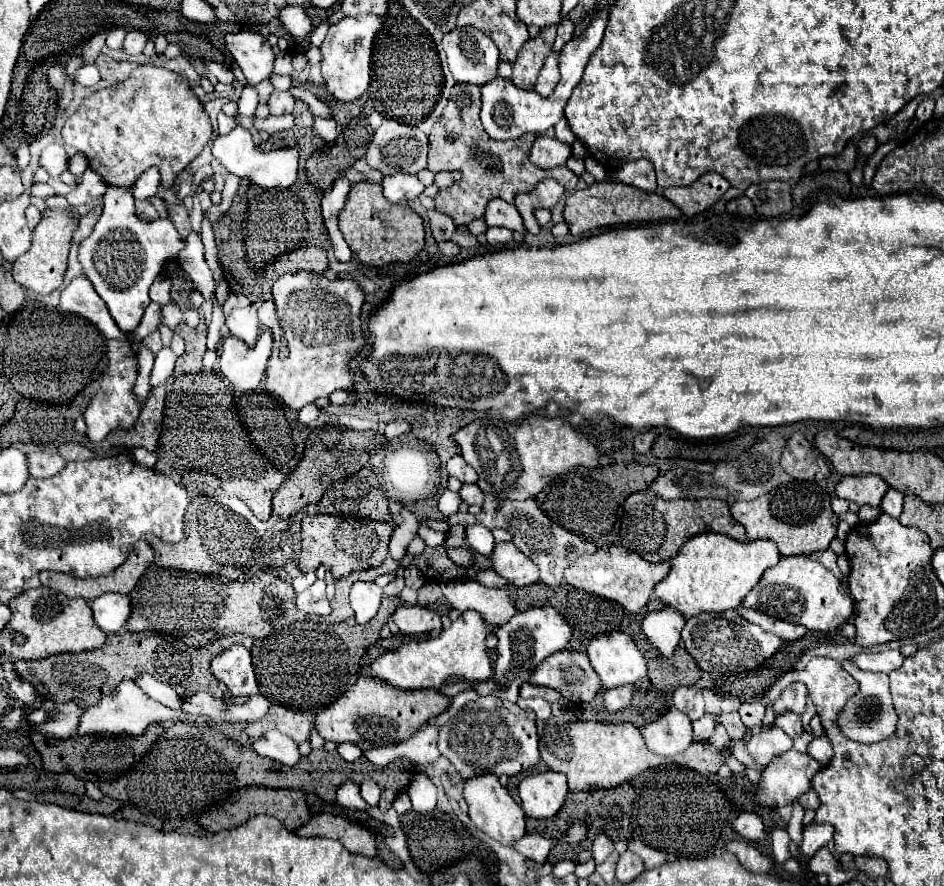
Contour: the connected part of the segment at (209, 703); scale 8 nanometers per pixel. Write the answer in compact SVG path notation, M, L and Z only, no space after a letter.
M195 694L183 702L183 710L193 716L205 716L213 724L223 722L255 722L263 718L271 702L263 696L249 698L215 698L211 694Z

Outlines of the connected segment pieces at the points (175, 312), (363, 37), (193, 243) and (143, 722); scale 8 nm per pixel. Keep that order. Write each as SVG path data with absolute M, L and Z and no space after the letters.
M169 302L169 304L163 306L163 316L165 316L165 324L169 328L175 328L183 320L183 314L181 314L181 310L175 302Z
M361 14L353 18L343 18L333 24L321 44L321 74L325 80L327 90L339 100L348 103L361 97L371 84L371 68L369 58L373 58L373 44L375 36L381 30L383 20L373 14Z
M191 230L189 236L185 238L185 248L179 252L179 264L191 278L191 282L205 294L211 296L215 282L211 278L211 270L205 264L203 256L203 242L201 242L201 232Z
M123 680L113 694L101 698L99 704L91 706L83 716L81 716L81 724L78 725L78 735L87 735L91 732L95 734L139 734L139 726L149 726L149 724L159 724L163 720L171 720L171 718L181 718L185 716L183 710L171 710L159 702L155 702L153 698L149 698L139 686L135 686L133 680Z

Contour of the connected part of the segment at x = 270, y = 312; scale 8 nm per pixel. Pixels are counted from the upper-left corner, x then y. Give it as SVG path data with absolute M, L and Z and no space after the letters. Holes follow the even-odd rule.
M307 270L287 272L273 288L274 304L272 286L267 288L261 286L259 280L255 282L255 272L251 278L251 292L245 295L263 299L258 310L260 324L273 334L273 352L267 362L265 378L269 380L265 380L265 391L279 398L285 406L301 410L305 404L311 404L317 398L329 397L337 388L351 390L353 380L347 360L357 356L367 346L359 318L363 304L363 292L359 284L353 280L327 280L325 276ZM303 304L305 318L301 320L299 312Z

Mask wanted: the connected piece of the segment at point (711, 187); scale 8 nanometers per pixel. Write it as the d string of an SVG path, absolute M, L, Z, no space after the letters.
M709 172L703 174L699 180L695 180L691 186L667 188L663 194L675 206L679 206L685 216L695 216L707 210L709 206L713 206L727 190L729 190L729 182L721 174Z

